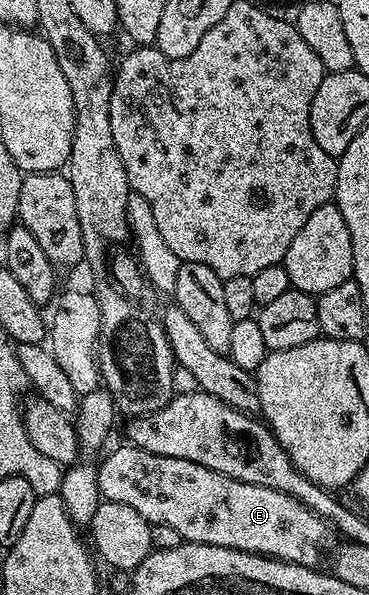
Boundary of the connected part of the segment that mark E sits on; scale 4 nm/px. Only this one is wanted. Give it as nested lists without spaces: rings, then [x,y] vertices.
[[[134,446],[126,447],[115,449],[105,461],[100,461],[97,481],[104,499],[132,506],[137,513],[143,514],[143,518],[147,518],[149,524],[172,526],[181,535],[182,541],[190,544],[227,546],[260,556],[274,556],[276,560],[302,564],[304,568],[316,569],[320,565],[317,563],[321,560],[325,539],[331,533],[330,525],[295,497],[265,486],[236,481],[235,478],[216,473],[215,470],[184,458],[164,457]]]

